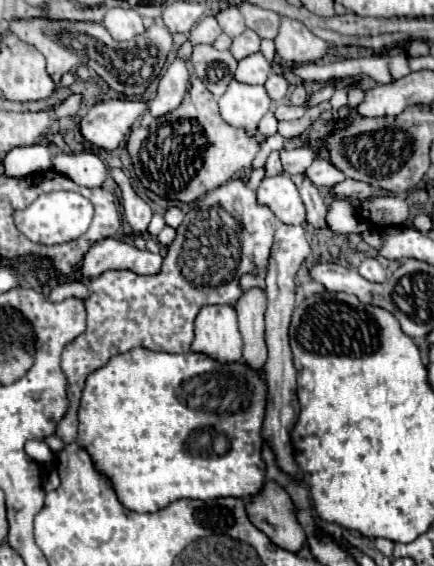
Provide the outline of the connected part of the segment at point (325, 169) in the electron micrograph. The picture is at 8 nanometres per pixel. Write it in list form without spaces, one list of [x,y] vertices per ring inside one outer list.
[[[328,150],[322,152],[322,158],[312,162],[310,168],[306,170],[306,178],[314,184],[314,186],[334,186],[338,182],[342,182],[346,176],[334,168],[330,162],[328,162]]]

